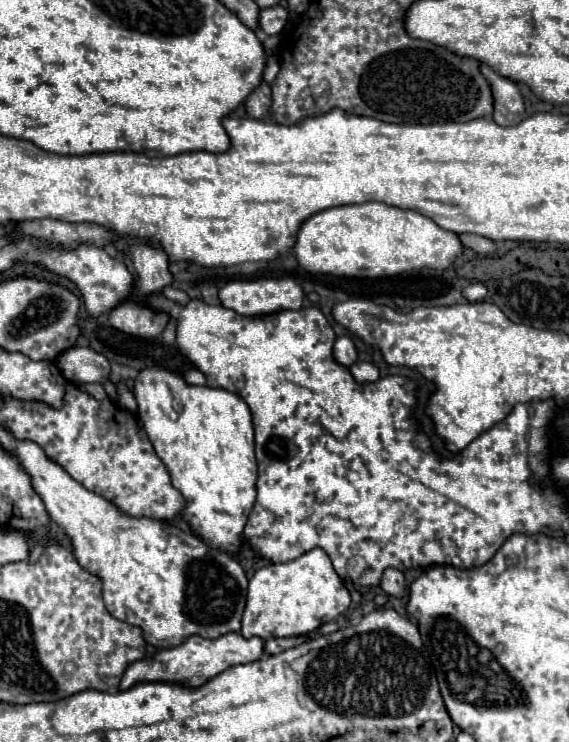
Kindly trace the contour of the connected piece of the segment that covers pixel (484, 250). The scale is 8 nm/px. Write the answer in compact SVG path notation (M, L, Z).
M460 234L460 240L466 248L472 248L478 254L492 254L498 248L494 240L488 240L488 238L478 236L478 234Z

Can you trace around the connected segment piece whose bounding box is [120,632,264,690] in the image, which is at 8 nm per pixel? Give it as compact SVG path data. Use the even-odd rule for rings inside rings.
M226 634L220 638L202 638L202 636L190 636L184 644L168 650L156 652L152 658L138 660L126 668L120 680L120 690L128 690L130 686L138 682L178 682L186 684L190 688L196 688L204 684L206 680L218 676L226 668L238 666L238 664L248 664L258 660L264 654L264 642L260 638L244 638L242 634Z

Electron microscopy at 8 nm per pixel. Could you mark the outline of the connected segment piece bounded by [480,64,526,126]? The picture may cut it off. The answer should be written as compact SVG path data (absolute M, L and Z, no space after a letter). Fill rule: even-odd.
M480 64L484 76L492 84L492 94L494 94L494 122L500 126L512 126L522 122L526 116L520 116L524 112L524 100L518 90L518 86L502 76L498 76L492 68L486 64Z

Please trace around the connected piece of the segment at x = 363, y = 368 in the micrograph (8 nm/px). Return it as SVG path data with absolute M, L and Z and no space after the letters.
M356 362L354 368L350 368L352 376L356 382L364 384L364 382L376 382L378 380L378 368L372 362Z

